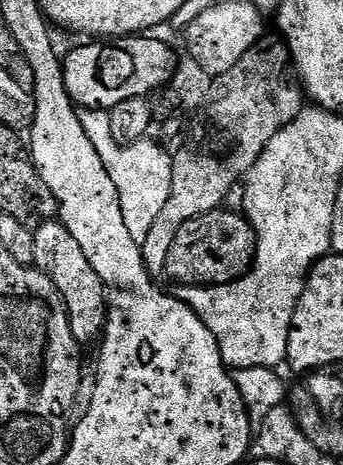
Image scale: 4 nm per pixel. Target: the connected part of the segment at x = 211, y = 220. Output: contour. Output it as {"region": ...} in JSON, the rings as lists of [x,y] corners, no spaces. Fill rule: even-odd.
{"region":[[[230,208],[212,210],[200,214],[195,220],[187,220],[183,228],[179,228],[179,236],[175,236],[175,244],[171,244],[171,252],[167,256],[165,274],[177,286],[226,286],[237,278],[242,278],[253,267],[257,255],[257,234],[244,213],[237,214]]]}

